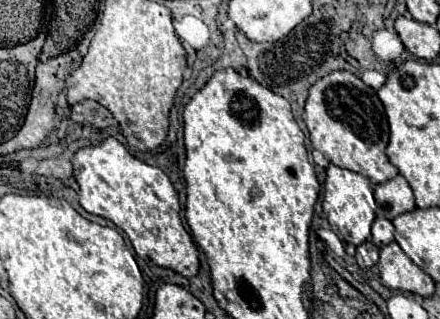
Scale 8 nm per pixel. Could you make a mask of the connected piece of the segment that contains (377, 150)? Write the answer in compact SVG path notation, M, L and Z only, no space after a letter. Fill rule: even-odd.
M334 71L314 83L308 91L304 121L310 131L312 147L344 169L368 177L374 185L398 175L398 169L386 157L388 121L376 91L348 71Z

